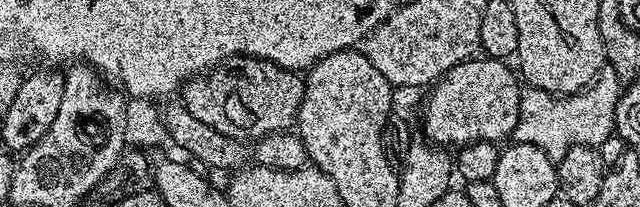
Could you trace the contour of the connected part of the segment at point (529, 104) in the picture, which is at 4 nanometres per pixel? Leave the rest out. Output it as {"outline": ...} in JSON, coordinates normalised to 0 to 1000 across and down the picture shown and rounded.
{"outline":[[[955,324],[939,333],[938,367],[905,449],[870,459],[830,420],[814,425],[805,676],[853,729],[859,773],[870,787],[880,778],[900,700],[942,705],[942,681],[958,657],[963,618],[963,507],[970,444],[972,396]]]}

